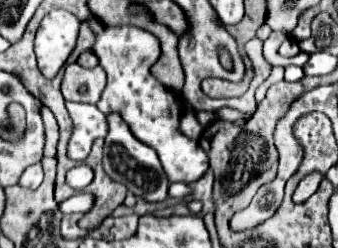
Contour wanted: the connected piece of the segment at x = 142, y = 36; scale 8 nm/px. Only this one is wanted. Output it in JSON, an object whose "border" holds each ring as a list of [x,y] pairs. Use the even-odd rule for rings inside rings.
{"border":[[[96,20],[96,54],[100,58],[100,66],[108,74],[106,90],[96,106],[104,114],[118,112],[130,130],[134,130],[134,136],[156,150],[170,182],[192,184],[200,180],[208,172],[210,164],[198,142],[192,142],[178,130],[178,120],[184,112],[182,100],[174,90],[162,86],[150,74],[150,66],[160,56],[158,38],[136,26],[106,28]]]}

